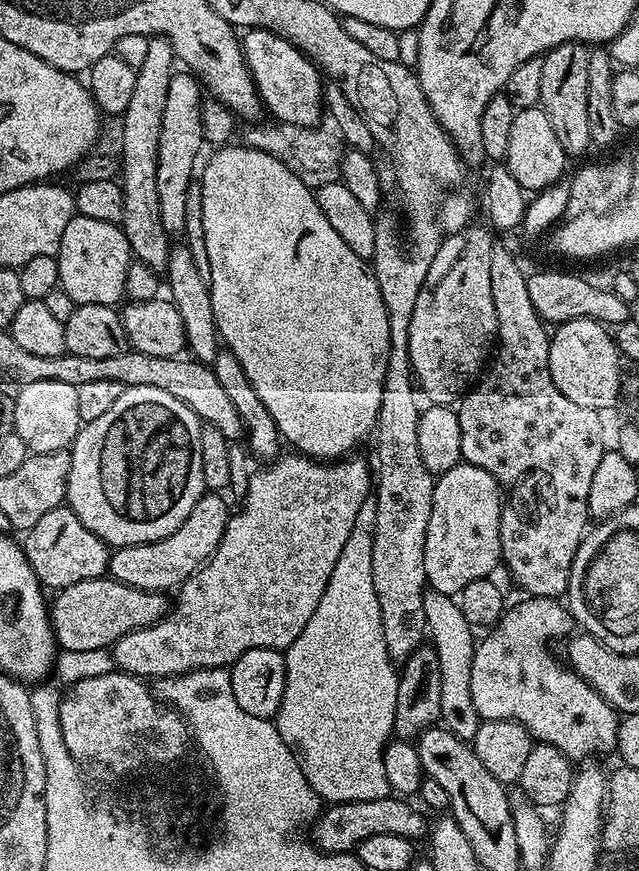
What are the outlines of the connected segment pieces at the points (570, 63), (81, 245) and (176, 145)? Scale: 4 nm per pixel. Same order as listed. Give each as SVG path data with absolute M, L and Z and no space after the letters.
M575 40L559 44L557 48L551 48L542 57L542 94L540 95L539 107L543 108L546 118L550 118L550 126L554 126L554 135L558 143L562 145L565 157L580 156L587 148L593 147L590 136L590 127L587 122L587 60L589 45L577 44Z
M75 215L62 234L56 256L60 271L60 287L75 304L119 305L125 299L126 274L134 257L120 224L98 222L98 218Z
M187 71L173 73L166 110L162 113L162 138L158 138L158 211L162 214L162 226L170 234L183 233L186 226L186 190L194 182L193 157L197 149L206 146L203 134L203 110L201 108L204 90L199 79Z

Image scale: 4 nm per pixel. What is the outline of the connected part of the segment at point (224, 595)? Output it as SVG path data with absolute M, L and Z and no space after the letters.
M281 454L275 460L257 467L250 478L249 492L242 499L240 512L233 511L228 517L228 525L214 550L212 559L204 565L200 571L192 575L185 584L180 585L178 595L174 600L174 607L167 616L163 616L157 624L151 624L145 628L134 630L122 638L118 638L112 645L112 663L119 671L129 672L132 676L141 678L159 678L161 676L181 676L184 672L193 672L199 668L222 668L231 666L239 656L246 654L246 650L255 648L279 648L286 650L302 634L306 622L310 622L310 614L318 610L318 602L326 590L326 582L330 582L330 574L334 574L334 562L338 562L338 554L342 554L342 546L346 546L346 538L358 527L356 520L364 503L369 503L370 493L374 488L374 472L364 460L352 460L356 458L341 458L335 462L317 462L310 456L299 454Z

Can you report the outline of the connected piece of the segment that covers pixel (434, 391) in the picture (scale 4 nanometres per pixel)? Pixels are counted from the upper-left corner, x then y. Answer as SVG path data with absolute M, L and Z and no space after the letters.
M471 224L441 239L426 282L418 290L414 318L410 318L408 349L412 370L419 391L423 395L425 392L436 406L455 405L477 383L498 340L494 294L490 290L494 237L486 229Z

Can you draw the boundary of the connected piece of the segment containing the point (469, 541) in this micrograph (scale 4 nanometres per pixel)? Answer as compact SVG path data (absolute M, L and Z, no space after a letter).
M455 464L450 470L439 473L434 480L434 498L430 510L430 526L426 526L426 550L424 551L424 569L428 575L427 587L455 597L462 586L478 582L493 575L500 558L500 509L502 493L500 484L482 466Z

